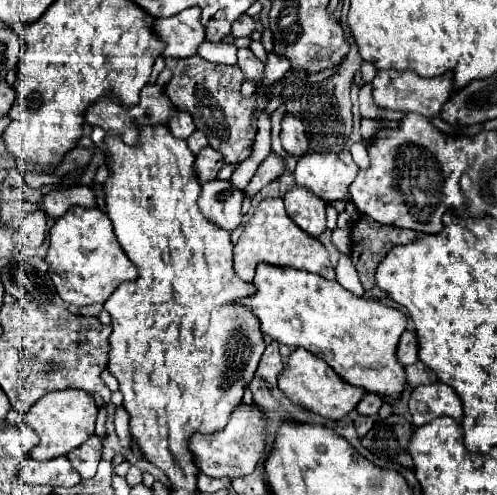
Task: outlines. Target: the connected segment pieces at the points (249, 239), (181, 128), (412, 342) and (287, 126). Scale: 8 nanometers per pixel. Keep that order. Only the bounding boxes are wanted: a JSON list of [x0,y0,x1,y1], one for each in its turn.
[[234,197,334,281],[168,111,196,139],[396,325,418,367],[280,113,308,157]]

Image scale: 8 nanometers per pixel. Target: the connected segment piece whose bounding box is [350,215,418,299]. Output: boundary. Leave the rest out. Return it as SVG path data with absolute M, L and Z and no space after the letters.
M366 215L352 221L350 229L352 229L350 259L358 271L360 283L366 291L366 297L382 299L382 297L386 297L386 293L376 285L376 279L374 279L378 263L382 261L384 253L390 247L394 247L398 243L414 241L418 237L418 233L412 229L402 229L396 225L378 223Z

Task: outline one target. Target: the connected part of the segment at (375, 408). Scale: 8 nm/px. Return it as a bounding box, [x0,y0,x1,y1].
[356,393,382,417]

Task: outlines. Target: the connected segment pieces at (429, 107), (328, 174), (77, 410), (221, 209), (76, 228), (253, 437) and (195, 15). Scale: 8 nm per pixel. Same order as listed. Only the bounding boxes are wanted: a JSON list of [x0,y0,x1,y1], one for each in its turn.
[[372,71,454,117],[294,151,358,201],[14,389,98,461],[200,181,244,231],[44,205,138,307],[190,401,266,479],[154,7,206,57]]

